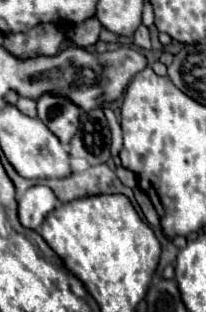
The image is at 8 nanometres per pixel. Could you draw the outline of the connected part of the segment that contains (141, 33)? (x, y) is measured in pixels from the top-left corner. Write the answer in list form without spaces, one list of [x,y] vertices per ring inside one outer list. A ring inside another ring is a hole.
[[[141,24],[134,34],[134,44],[141,49],[151,49],[151,39],[148,28]]]

